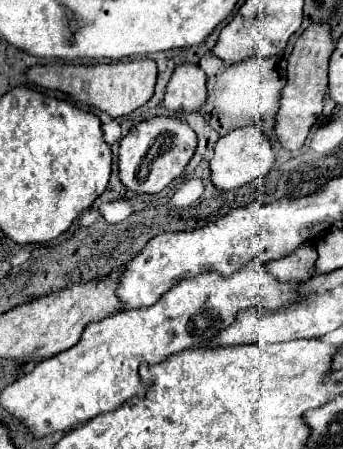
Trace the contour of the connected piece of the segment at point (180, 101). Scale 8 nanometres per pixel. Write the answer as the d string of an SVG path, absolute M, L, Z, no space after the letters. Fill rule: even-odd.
M184 62L178 66L166 86L164 108L168 112L200 110L206 98L206 74L198 64Z

